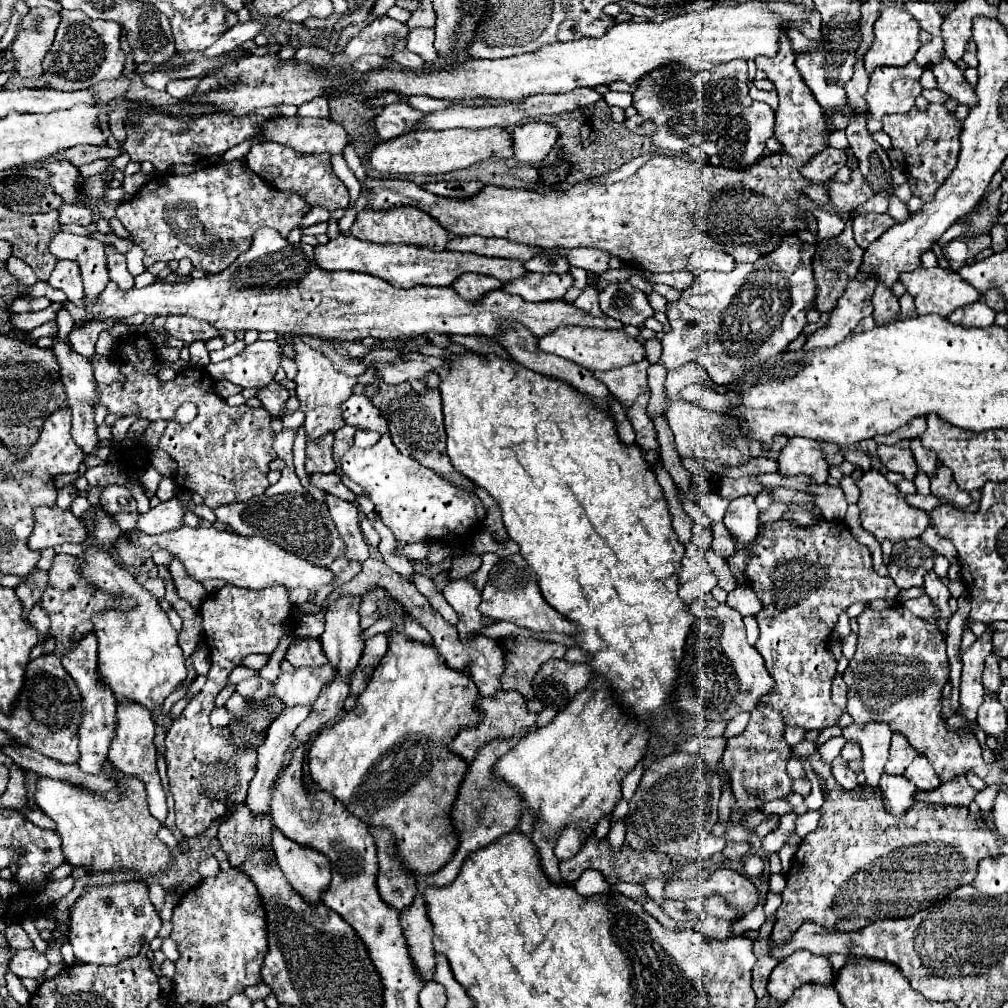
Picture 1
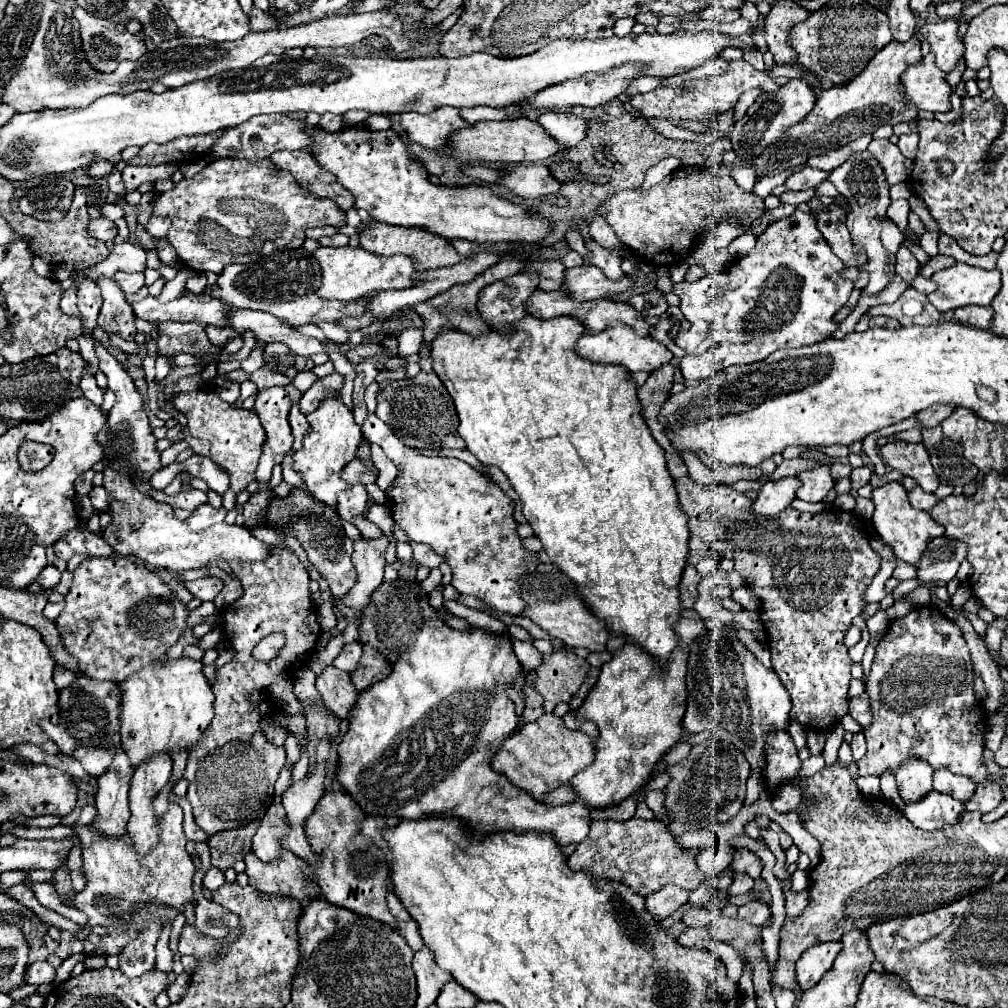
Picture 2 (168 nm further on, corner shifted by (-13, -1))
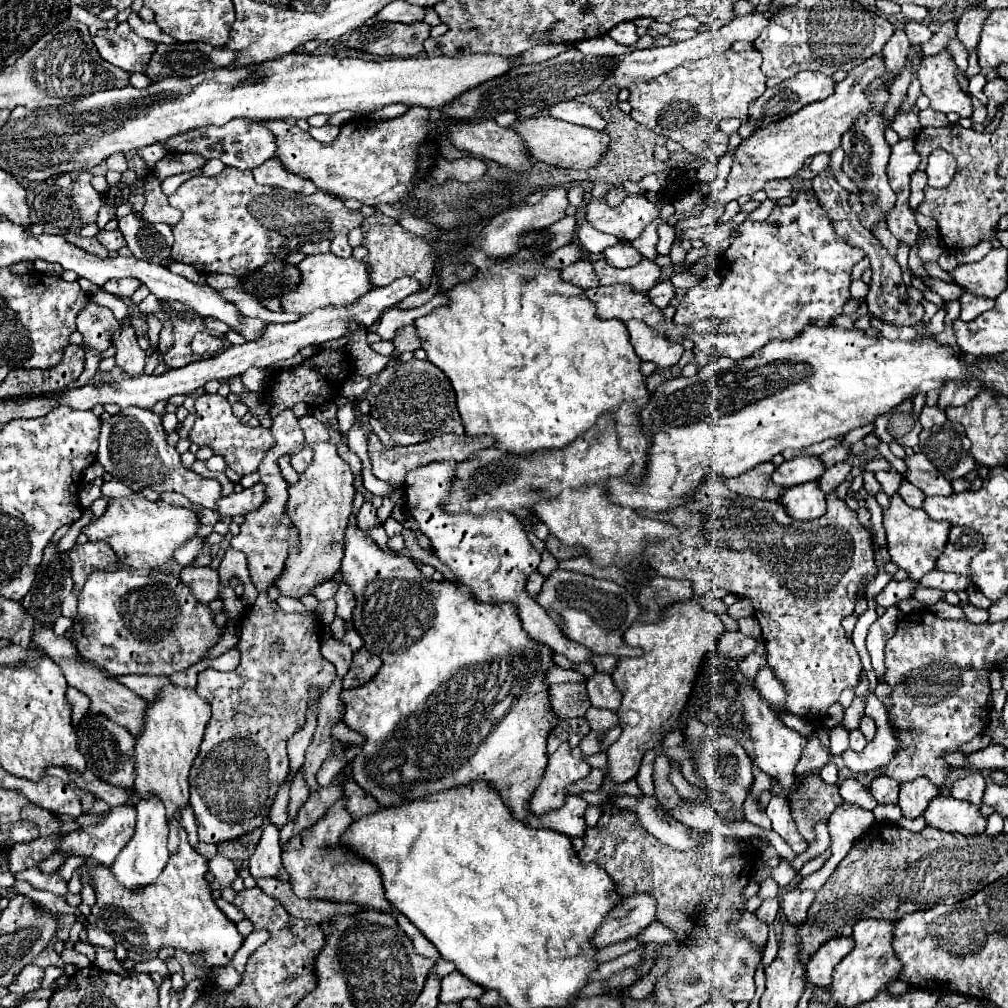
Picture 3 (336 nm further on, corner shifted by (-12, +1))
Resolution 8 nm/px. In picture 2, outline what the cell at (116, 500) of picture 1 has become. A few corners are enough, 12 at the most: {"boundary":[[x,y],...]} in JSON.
{"boundary":[[101,486],[91,490],[89,498],[97,512],[105,512],[109,496]]}

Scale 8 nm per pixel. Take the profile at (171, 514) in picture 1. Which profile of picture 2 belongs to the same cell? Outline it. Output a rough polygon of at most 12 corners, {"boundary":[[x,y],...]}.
{"boundary":[[203,504],[187,518],[191,530],[223,522],[227,510]]}

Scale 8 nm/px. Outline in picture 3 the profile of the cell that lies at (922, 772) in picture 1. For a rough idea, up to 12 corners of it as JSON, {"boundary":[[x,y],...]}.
{"boundary":[[980,772],[956,780],[950,796],[980,804],[986,778]]}

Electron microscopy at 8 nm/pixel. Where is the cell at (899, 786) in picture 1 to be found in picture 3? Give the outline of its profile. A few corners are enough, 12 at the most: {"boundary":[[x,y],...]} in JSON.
{"boundary":[[942,794],[922,818],[932,828],[964,836],[984,832],[978,806]]}

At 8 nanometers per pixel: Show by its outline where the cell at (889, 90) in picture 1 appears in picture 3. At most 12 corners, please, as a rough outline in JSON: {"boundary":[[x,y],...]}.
{"boundary":[[950,52],[924,56],[916,74],[936,112],[972,116]]}

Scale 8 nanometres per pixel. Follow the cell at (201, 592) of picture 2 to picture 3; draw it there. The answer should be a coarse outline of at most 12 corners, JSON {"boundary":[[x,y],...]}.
{"boundary":[[196,538],[174,560],[182,566],[190,566],[202,552],[204,538]]}

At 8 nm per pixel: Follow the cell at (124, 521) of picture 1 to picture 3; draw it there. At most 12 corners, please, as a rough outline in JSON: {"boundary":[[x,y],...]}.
{"boundary":[[70,594],[62,603],[62,616],[74,618],[77,598]]}

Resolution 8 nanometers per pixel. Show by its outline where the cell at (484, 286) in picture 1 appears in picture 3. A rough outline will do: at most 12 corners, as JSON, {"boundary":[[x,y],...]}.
{"boundary":[[568,244],[548,254],[542,264],[562,270],[582,258],[580,246]]}

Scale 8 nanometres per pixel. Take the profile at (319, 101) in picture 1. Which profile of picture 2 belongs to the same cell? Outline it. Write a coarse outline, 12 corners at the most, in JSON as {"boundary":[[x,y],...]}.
{"boundary":[[325,113],[319,128],[325,132],[337,132],[343,128],[341,118]]}

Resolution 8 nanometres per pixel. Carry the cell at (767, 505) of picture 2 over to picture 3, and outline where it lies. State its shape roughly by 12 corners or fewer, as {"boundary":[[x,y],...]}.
{"boundary":[[818,456],[786,460],[772,474],[780,488],[816,480]]}

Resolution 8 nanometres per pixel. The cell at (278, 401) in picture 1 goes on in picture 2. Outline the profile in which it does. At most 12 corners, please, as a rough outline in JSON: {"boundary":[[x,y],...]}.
{"boundary":[[293,404],[289,412],[289,424],[295,436],[295,450],[309,428],[305,414]]}

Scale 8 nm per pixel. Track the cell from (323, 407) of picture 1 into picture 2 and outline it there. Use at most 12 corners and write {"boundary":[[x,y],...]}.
{"boundary":[[341,400],[307,416],[293,470],[335,508],[363,436]]}

